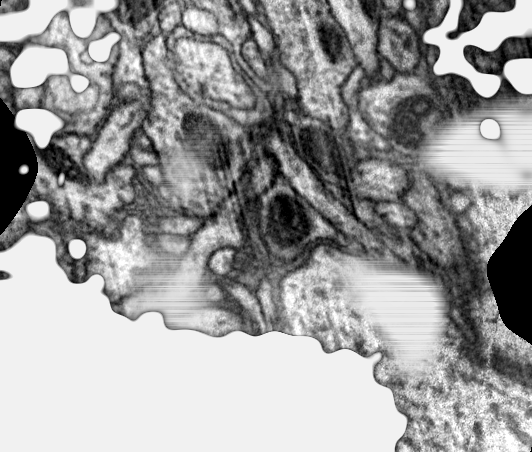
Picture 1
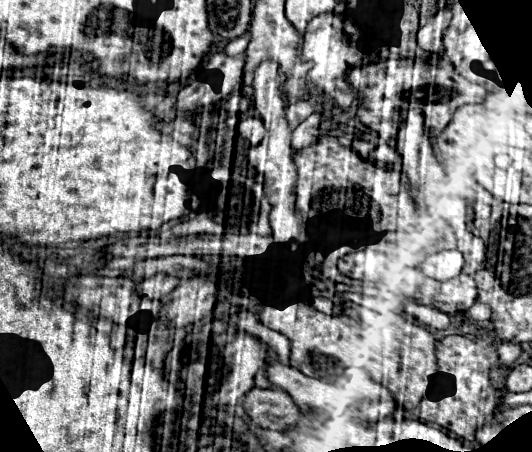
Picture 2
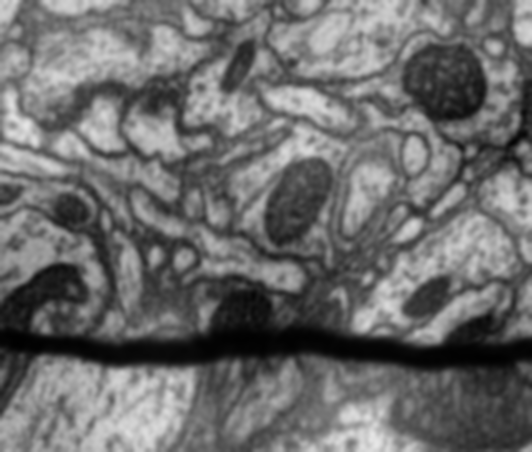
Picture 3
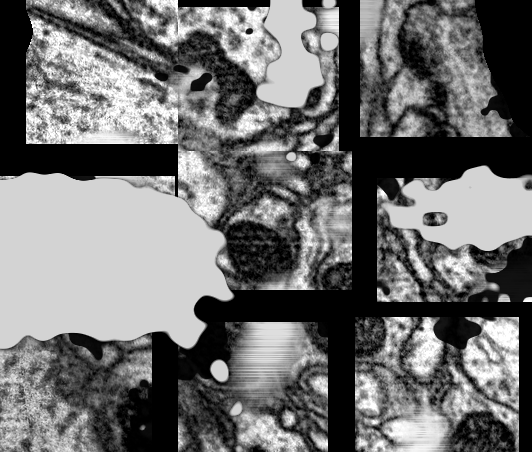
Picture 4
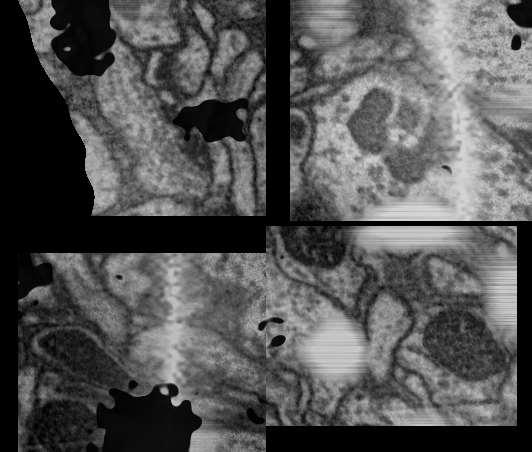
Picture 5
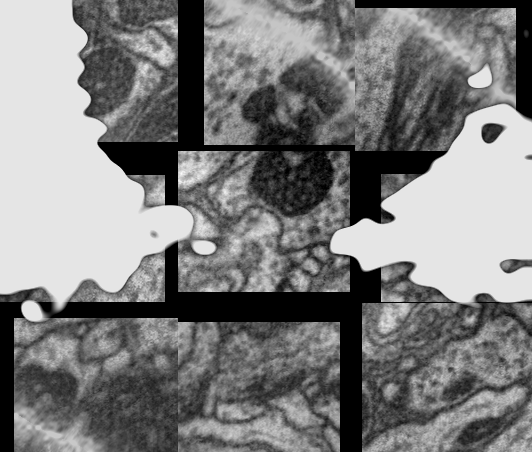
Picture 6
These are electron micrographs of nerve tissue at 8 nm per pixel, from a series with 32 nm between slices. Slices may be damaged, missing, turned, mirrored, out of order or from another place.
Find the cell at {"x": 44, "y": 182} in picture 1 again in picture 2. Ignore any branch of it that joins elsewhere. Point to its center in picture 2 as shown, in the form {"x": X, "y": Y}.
{"x": 434, "y": 85}

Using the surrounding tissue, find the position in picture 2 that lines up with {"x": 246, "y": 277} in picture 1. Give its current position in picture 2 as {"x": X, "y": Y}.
{"x": 226, "y": 136}

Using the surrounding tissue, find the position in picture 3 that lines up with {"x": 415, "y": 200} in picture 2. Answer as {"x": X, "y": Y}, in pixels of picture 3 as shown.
{"x": 325, "y": 122}

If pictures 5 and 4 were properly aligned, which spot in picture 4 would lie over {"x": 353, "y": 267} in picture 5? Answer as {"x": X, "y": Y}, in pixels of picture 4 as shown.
{"x": 449, "y": 413}

